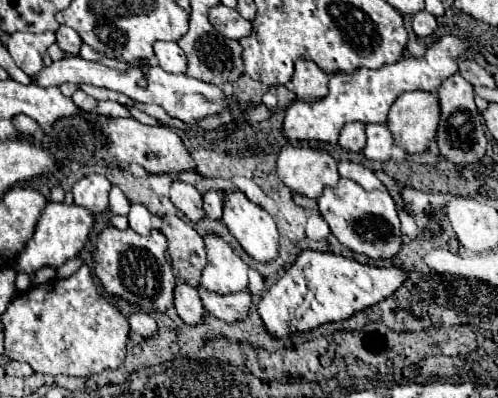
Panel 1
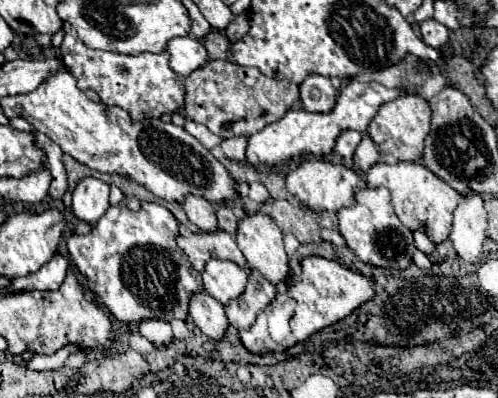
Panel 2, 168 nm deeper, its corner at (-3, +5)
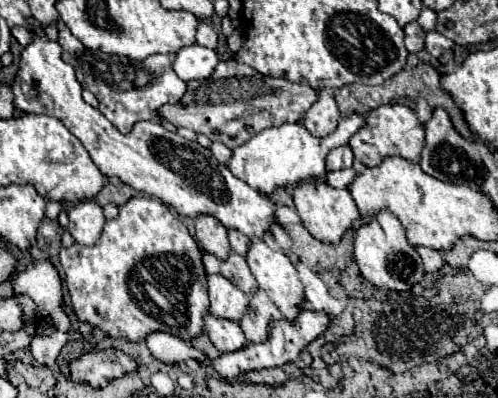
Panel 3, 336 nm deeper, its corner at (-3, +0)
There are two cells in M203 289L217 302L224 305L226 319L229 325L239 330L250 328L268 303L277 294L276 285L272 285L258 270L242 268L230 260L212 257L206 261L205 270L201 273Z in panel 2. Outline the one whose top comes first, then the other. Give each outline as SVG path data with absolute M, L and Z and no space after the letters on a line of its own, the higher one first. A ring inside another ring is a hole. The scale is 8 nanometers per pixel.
M212 257L206 261L205 270L201 275L203 289L207 294L220 304L226 305L244 292L249 270L236 262Z
M249 270L244 292L224 305L229 325L238 331L250 328L258 314L261 314L276 296L276 291L276 285L272 285L258 270Z

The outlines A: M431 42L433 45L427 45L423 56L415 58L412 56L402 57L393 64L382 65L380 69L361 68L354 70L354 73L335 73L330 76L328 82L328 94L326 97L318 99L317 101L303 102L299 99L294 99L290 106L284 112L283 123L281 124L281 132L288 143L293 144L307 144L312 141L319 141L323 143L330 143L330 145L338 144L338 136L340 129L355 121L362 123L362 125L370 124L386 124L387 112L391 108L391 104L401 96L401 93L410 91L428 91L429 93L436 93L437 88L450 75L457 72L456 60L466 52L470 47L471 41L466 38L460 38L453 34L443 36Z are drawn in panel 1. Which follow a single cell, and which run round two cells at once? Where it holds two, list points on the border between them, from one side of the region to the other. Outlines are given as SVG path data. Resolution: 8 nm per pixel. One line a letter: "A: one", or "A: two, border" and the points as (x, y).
A: one

